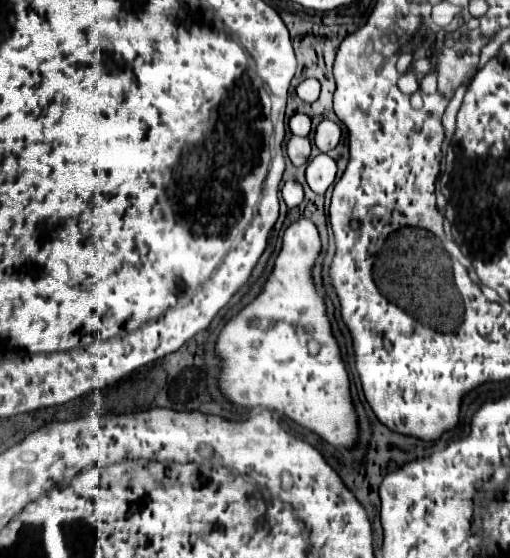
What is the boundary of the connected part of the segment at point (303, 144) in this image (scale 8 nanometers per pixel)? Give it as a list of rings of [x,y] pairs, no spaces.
[[[291,135],[291,139],[287,141],[287,155],[291,159],[291,163],[295,167],[301,167],[307,163],[309,155],[311,155],[311,143],[307,137],[295,137]]]

